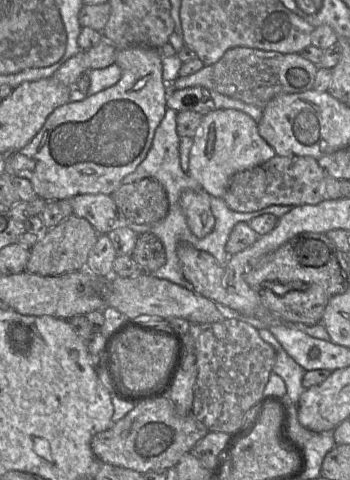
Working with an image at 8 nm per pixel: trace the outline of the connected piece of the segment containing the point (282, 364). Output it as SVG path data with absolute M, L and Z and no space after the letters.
M269 329L259 330L259 336L274 348L276 358L272 372L284 380L287 390L286 396L298 405L300 396L306 389L302 384L306 370L287 354Z

